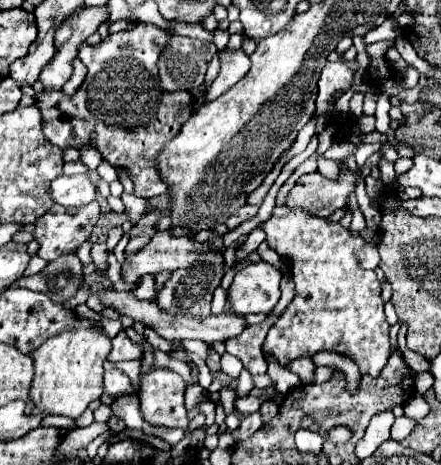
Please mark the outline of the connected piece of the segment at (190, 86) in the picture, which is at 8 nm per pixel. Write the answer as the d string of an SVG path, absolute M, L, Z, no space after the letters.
M172 33L166 49L162 51L162 57L158 59L162 91L194 93L204 83L208 63L216 53L218 49L214 43L204 43Z

